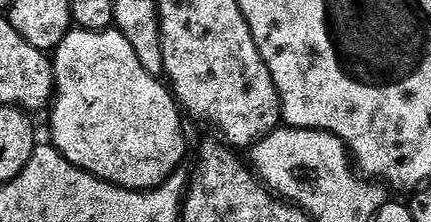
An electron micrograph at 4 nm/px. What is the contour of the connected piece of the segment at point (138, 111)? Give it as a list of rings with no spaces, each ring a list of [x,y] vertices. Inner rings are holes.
[[[75,28],[68,32],[54,49],[53,67],[55,94],[49,108],[49,140],[70,164],[93,174],[98,180],[115,184],[118,188],[128,188],[130,192],[159,188],[174,172],[180,171],[182,164],[179,163],[187,152],[181,109],[170,87],[141,66],[137,54],[133,54],[133,46],[129,46],[117,30],[86,32],[84,28]]]

